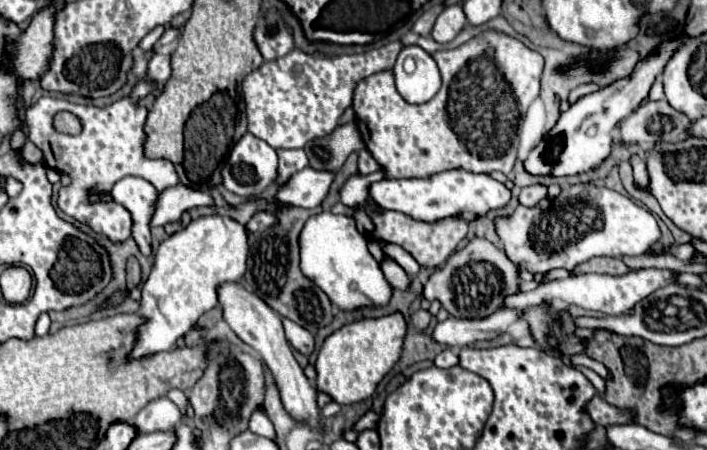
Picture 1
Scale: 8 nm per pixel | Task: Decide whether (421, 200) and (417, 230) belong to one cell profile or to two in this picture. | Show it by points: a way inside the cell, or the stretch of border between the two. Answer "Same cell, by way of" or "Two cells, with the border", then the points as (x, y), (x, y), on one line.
Two cells, with the border (384, 210), (405, 213), (405, 215), (409, 215), (414, 220), (426, 221), (430, 224), (452, 216), (460, 217), (468, 222)

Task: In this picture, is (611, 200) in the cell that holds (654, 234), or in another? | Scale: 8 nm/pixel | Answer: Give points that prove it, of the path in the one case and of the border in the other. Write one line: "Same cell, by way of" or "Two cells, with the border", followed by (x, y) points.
Same cell, by way of (632, 217)

